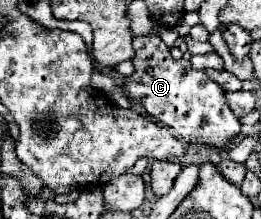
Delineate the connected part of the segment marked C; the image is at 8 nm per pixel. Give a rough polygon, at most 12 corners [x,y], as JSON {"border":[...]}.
{"border":[[134,37],[124,93],[186,143],[228,149],[242,125],[222,87]]}

